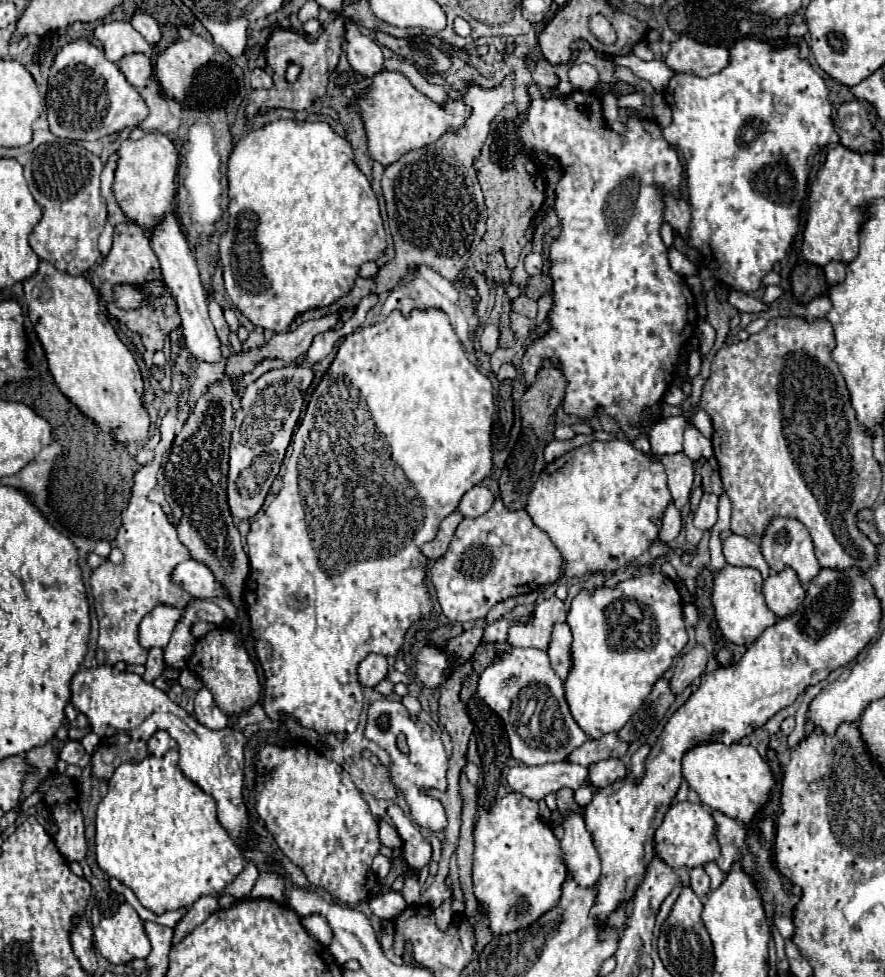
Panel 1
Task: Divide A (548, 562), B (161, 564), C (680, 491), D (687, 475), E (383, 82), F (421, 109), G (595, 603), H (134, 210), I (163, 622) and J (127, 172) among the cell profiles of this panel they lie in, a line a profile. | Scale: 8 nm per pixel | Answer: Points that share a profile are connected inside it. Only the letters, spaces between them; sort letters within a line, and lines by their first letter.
A
B
C D
E F
G
H J
I

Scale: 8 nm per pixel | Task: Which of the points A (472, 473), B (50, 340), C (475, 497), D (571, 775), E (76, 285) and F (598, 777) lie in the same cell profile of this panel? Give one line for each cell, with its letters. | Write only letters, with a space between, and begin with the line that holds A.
A
B E
C
D
F

